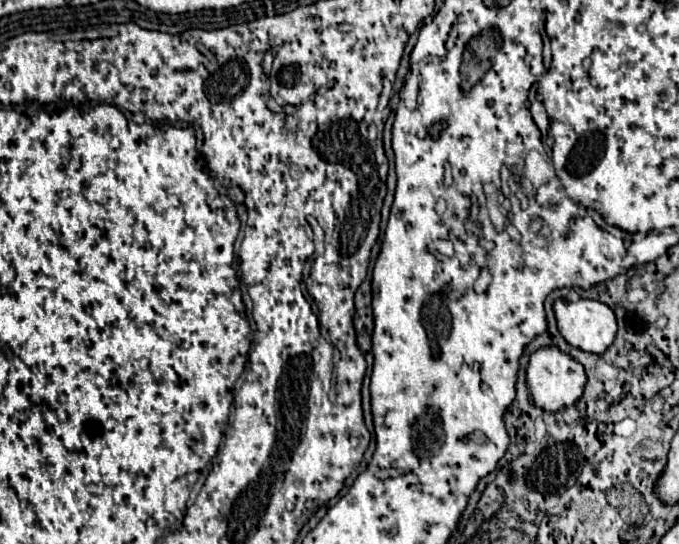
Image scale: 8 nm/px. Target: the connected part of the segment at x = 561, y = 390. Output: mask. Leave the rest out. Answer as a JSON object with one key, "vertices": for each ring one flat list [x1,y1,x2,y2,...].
{"vertices":[[545,345,539,347,537,351,533,351,529,355,529,365,527,365,527,387,529,387,529,395,533,399,533,405,547,411,547,413,557,413,565,407,571,405,571,395,573,401,579,401,583,391,585,391,585,383,587,383,587,375,583,365,569,355,563,353,559,347,555,345]]}

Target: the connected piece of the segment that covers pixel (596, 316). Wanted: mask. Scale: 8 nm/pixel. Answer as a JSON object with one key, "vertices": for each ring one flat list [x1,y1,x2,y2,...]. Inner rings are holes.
{"vertices":[[557,299,553,305,555,317,557,317,557,325,561,335,575,347,589,351,589,353,603,353,615,339,617,333,617,321,615,321,615,313,611,311,611,307,607,307,601,301,595,299,579,299,579,301,565,301,565,299]]}

